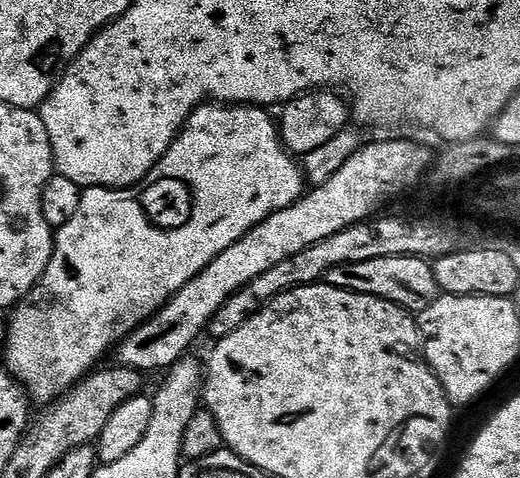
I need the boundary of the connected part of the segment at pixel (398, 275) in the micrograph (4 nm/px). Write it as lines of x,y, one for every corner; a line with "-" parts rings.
417,255
377,257
373,261
357,261
349,265
337,265
333,269
329,269
325,282
330,287
362,295
372,295
378,299
395,303
408,313
424,311
441,294
434,266
428,260

